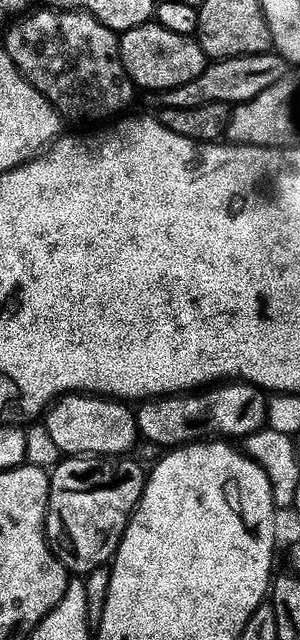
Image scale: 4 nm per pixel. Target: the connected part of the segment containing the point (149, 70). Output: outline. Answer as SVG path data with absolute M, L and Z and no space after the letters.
M155 22L123 33L120 36L120 53L125 64L134 66L134 76L141 89L150 87L152 83L156 83L160 90L177 88L201 76L206 67L204 51L193 37L179 36Z

